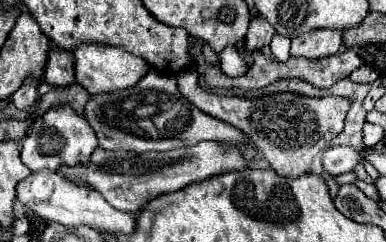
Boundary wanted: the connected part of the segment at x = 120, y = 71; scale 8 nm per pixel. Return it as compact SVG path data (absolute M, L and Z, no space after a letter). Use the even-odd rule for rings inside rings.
M82 44L74 50L76 56L76 80L82 84L90 96L132 88L146 74L146 62L134 54L124 52L124 48L104 46L104 44Z

